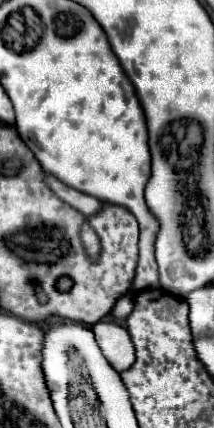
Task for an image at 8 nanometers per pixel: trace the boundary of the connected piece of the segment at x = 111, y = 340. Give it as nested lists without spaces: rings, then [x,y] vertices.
[[[98,321],[92,327],[92,331],[96,335],[96,341],[98,341],[104,357],[118,373],[132,367],[134,345],[132,345],[132,339],[124,327],[116,325],[116,323],[108,323],[108,321]]]

